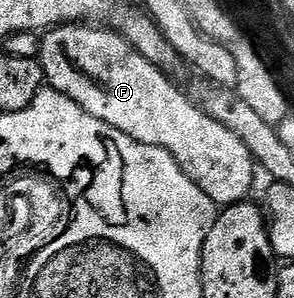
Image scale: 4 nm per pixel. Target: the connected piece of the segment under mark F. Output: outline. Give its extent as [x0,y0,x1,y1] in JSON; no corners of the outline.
[39,23,255,203]

